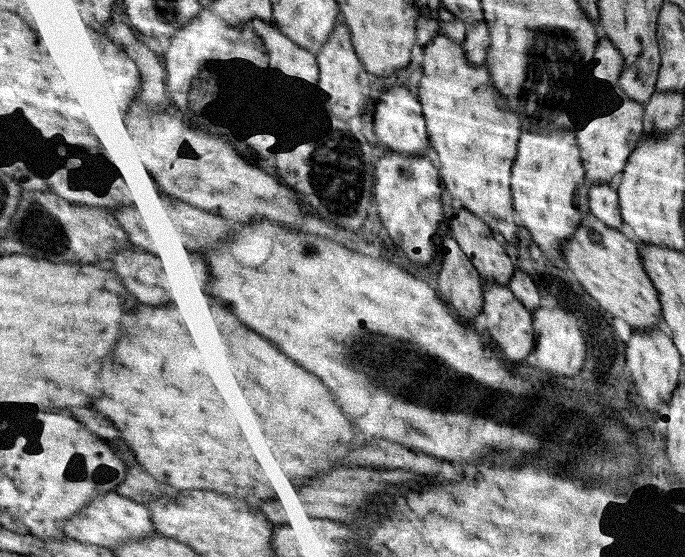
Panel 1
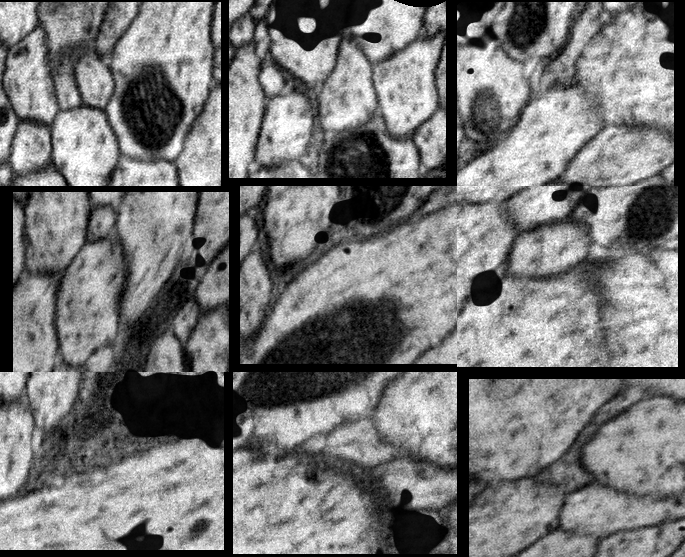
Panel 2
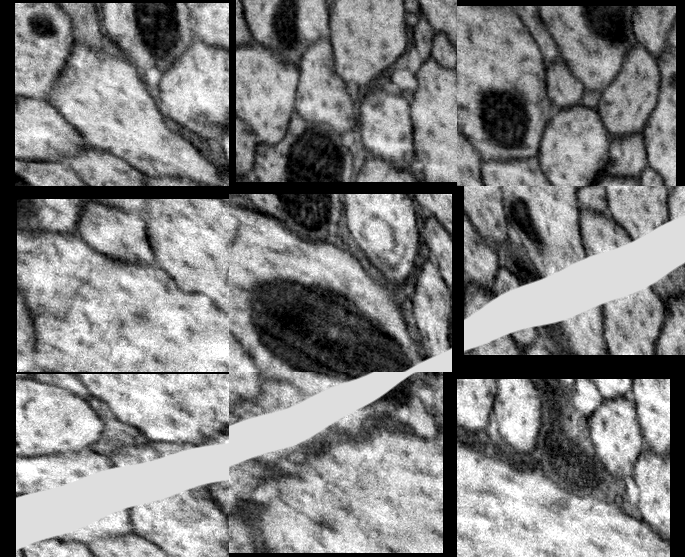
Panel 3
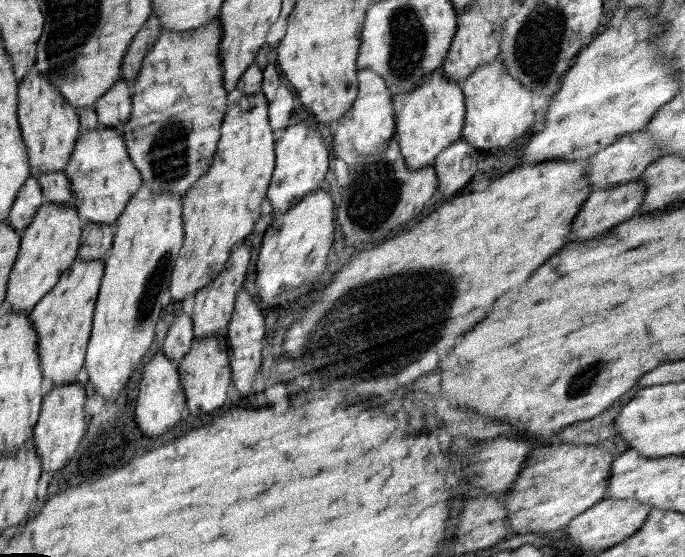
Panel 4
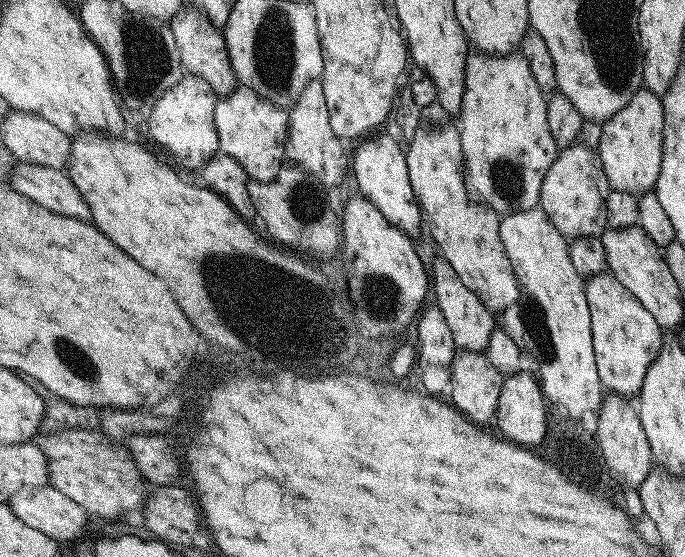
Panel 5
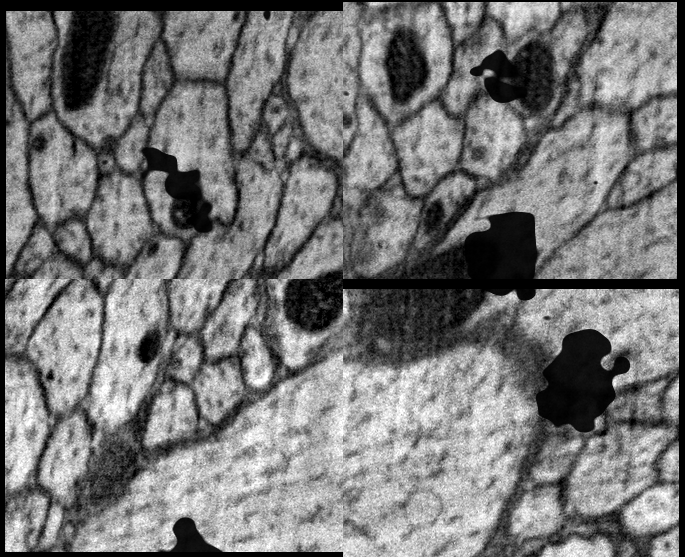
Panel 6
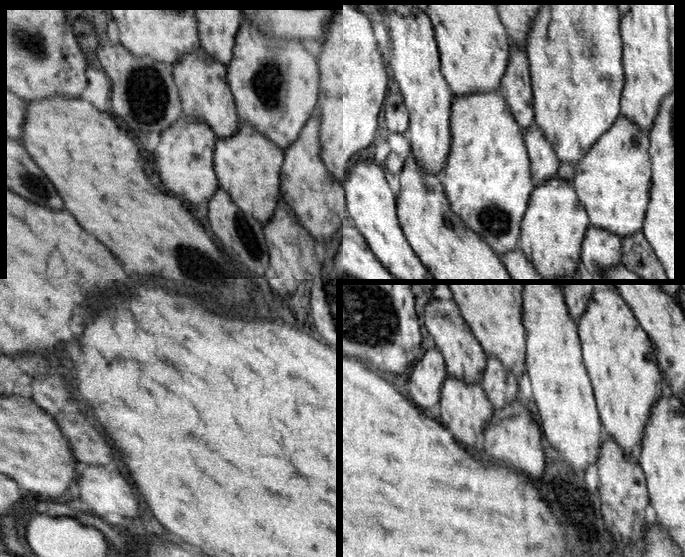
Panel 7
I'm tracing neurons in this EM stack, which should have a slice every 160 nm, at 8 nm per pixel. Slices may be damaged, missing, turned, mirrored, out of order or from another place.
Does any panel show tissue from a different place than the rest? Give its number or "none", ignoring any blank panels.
none

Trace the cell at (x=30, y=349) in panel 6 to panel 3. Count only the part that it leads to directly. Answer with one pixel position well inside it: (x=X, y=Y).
(x=634, y=315)

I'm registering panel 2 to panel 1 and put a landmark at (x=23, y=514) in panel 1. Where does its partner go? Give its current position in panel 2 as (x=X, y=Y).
(x=658, y=513)

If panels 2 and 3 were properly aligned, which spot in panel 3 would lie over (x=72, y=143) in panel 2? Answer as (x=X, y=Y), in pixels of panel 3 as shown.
(x=590, y=135)

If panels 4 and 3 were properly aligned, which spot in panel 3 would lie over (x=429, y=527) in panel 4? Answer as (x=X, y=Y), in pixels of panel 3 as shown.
(x=247, y=538)

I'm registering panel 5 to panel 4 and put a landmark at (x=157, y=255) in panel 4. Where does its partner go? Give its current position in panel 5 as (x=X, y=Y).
(x=527, y=255)

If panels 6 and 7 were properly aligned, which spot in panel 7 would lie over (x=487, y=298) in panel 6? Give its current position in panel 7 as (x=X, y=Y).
(x=184, y=288)

